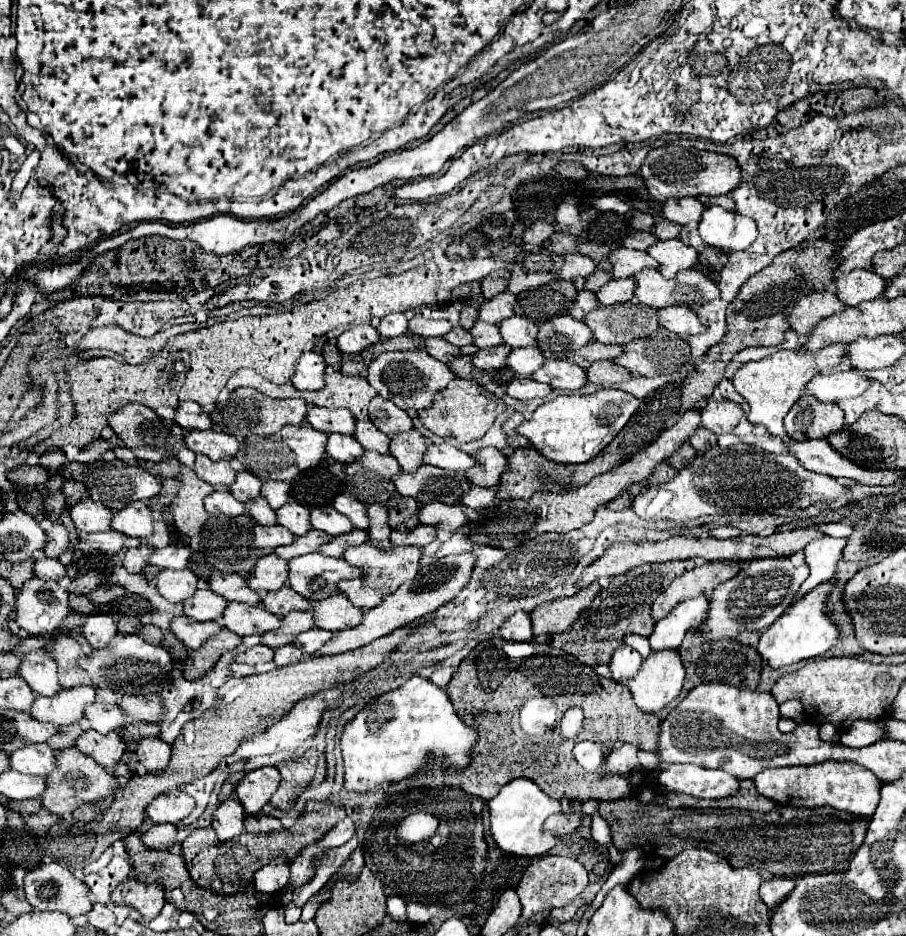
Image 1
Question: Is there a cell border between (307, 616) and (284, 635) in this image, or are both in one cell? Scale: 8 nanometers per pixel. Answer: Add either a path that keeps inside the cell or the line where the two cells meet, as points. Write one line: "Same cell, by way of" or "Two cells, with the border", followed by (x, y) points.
Same cell, by way of (295, 627)

